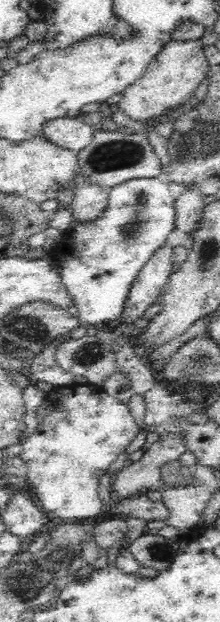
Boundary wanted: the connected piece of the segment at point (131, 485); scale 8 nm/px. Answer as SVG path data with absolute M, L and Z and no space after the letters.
M163 433L142 456L115 473L113 491L119 499L135 497L148 490L162 491L165 487L160 476L161 466L169 460L179 460L188 449L180 435Z

